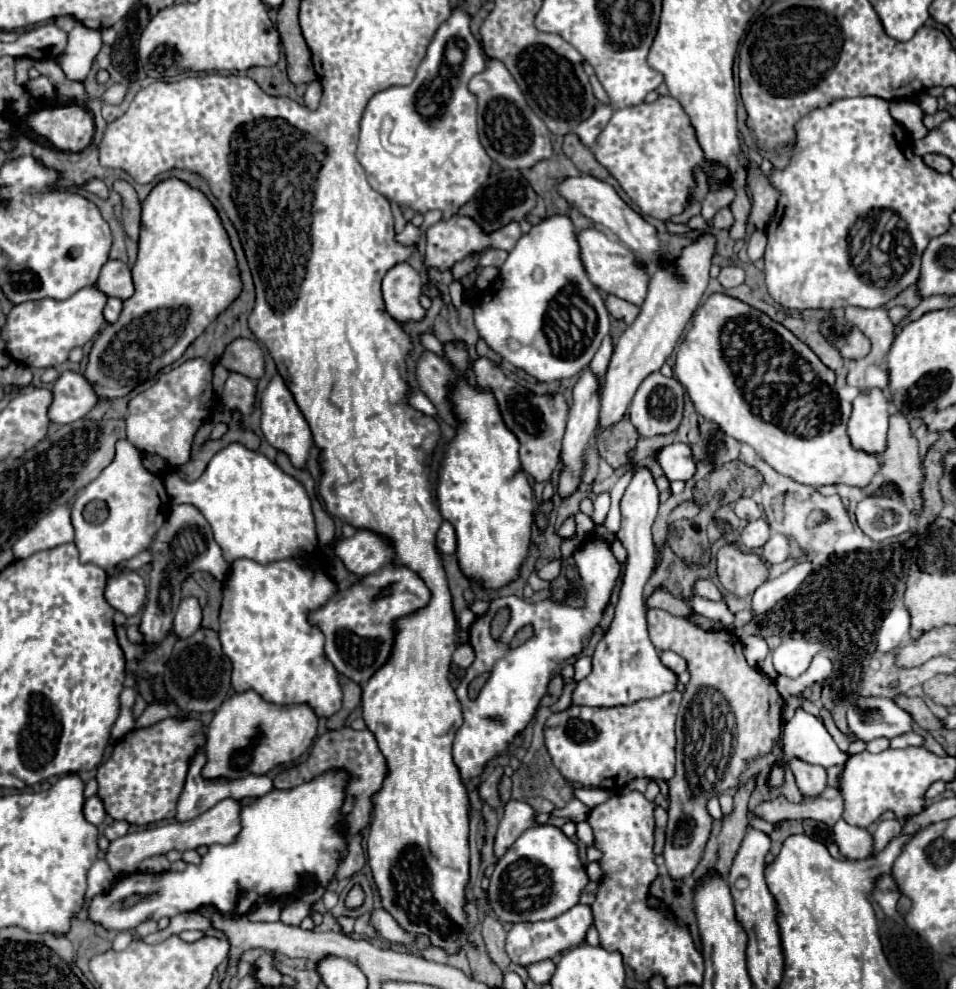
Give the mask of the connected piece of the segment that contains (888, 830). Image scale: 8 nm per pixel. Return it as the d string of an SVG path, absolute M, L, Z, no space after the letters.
M887 819L887 821L881 821L877 825L877 831L873 833L873 839L875 839L875 853L879 853L893 837L897 837L903 829L903 821L899 819Z

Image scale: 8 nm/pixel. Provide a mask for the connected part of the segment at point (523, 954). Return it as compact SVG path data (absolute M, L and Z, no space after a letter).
M577 903L575 907L571 907L569 911L565 911L563 915L559 915L557 919L551 921L535 921L535 923L515 923L507 935L507 955L511 957L513 963L527 967L531 963L543 961L543 959L553 959L555 955L581 945L585 941L585 935L589 931L589 927L593 925L593 911L589 905L581 905Z

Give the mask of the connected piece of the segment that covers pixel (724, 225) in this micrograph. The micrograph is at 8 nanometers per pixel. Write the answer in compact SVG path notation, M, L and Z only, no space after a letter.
M723 207L719 209L713 218L714 228L717 230L728 230L734 223L734 217L729 211L729 207Z

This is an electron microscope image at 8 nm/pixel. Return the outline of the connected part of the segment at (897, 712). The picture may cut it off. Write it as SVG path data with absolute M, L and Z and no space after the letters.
M861 697L855 705L849 707L847 711L847 723L849 723L849 731L861 739L861 741L873 741L877 737L885 737L885 739L893 739L897 735L909 733L913 729L913 719L907 711L903 711L901 707L897 707L889 697Z

